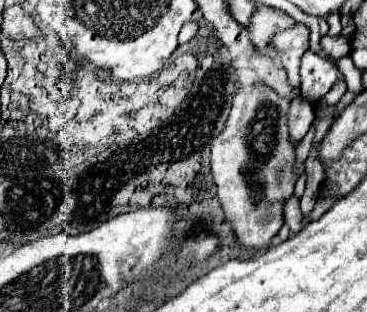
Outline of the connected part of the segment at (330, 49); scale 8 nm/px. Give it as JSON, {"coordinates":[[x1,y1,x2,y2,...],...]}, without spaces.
{"coordinates":[[342,35,340,37,324,36,320,43,322,49,335,59,347,56,351,51,350,39]]}

